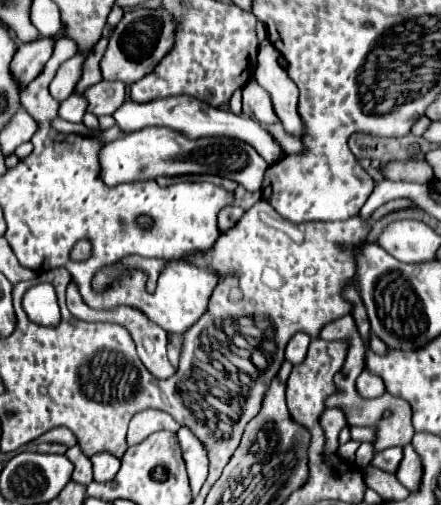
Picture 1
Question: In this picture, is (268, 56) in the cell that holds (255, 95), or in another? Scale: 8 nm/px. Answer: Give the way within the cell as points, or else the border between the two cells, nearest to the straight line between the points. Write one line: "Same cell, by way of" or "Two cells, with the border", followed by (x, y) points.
Two cells, with the border (253, 80), (256, 80), (266, 91), (268, 91), (269, 96), (271, 97), (273, 110), (275, 111), (277, 118), (279, 118), (280, 123)

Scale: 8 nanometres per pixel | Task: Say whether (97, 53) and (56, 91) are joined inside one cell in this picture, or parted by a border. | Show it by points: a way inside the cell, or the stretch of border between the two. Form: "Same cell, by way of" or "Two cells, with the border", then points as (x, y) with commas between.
Two cells, with the border (75, 93), (77, 84), (79, 83), (79, 80), (82, 76), (85, 60), (87, 59), (87, 56), (90, 54), (90, 51)

